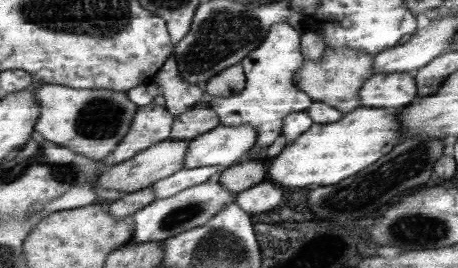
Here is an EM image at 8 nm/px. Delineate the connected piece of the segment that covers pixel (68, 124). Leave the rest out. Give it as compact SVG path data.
M40 84L36 86L36 101L41 105L40 121L35 125L36 136L97 160L112 155L117 144L127 136L133 116L138 112L138 107L129 100L126 92L111 89L73 89L72 86Z

